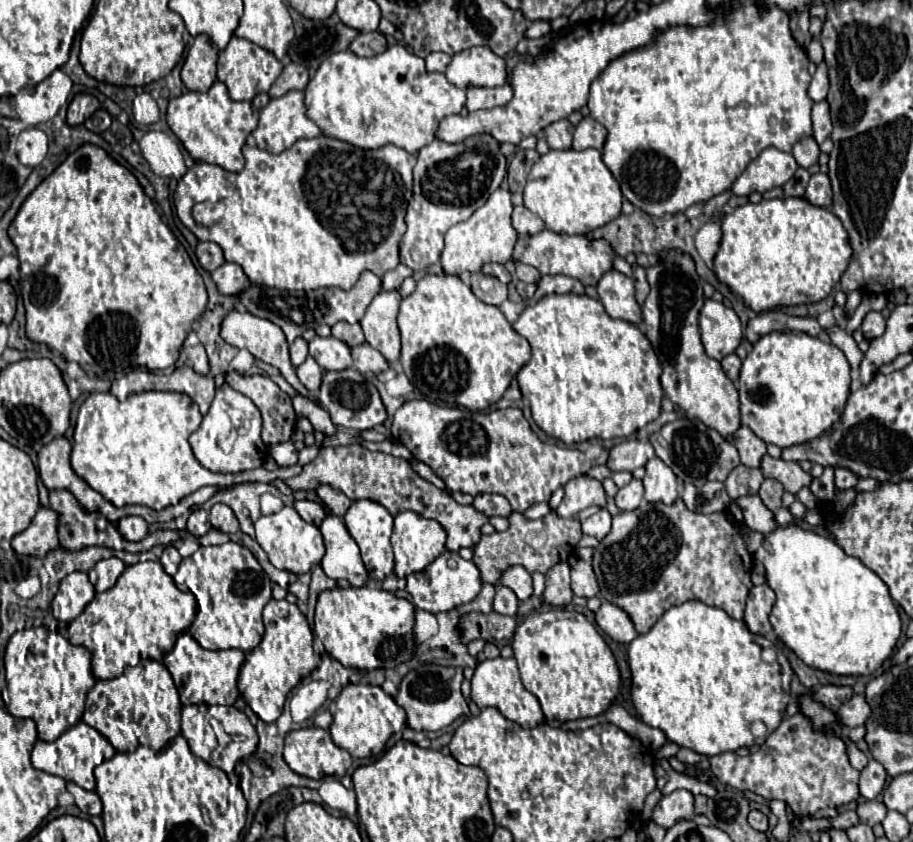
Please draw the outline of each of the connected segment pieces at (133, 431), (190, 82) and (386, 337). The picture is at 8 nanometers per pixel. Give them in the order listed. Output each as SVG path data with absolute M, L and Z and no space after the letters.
M144 391L134 393L126 401L118 401L112 393L90 393L88 399L82 403L78 421L76 421L72 445L72 469L78 477L82 477L94 491L98 491L106 501L116 507L124 505L148 505L156 511L176 505L182 497L194 493L204 485L232 485L232 483L246 483L246 481L260 481L272 483L282 471L270 473L264 467L254 471L244 471L236 475L216 475L204 469L188 443L188 437L198 429L202 415L198 405L184 393L172 391Z
M198 35L190 45L190 51L180 71L184 87L188 91L206 93L216 81L216 61L218 47L214 47L214 43L210 43L206 35Z
M380 291L360 321L366 341L378 349L390 365L400 359L400 331L396 325L400 301L402 297L398 291Z

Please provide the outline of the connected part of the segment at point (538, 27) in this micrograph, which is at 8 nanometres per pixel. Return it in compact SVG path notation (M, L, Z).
M532 21L530 23L530 27L528 27L528 31L526 31L526 37L544 37L544 35L548 35L550 33L550 21Z

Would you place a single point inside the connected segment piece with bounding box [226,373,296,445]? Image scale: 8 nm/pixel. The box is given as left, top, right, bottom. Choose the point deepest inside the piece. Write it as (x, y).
(279, 418)

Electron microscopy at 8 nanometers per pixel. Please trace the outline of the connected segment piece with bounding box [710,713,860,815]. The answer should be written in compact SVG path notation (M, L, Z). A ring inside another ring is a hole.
M802 713L784 717L780 727L756 753L746 757L736 753L714 755L710 757L710 769L718 781L740 791L754 791L766 799L782 799L798 815L812 815L818 809L848 805L860 797L860 773L848 761L846 743L834 735L834 731L816 731L812 721Z

